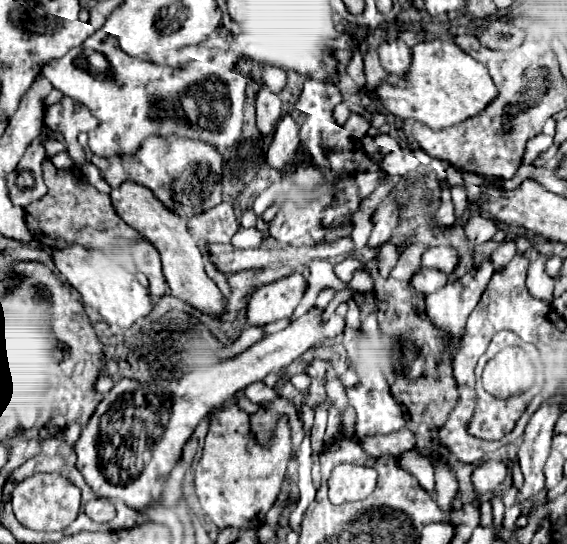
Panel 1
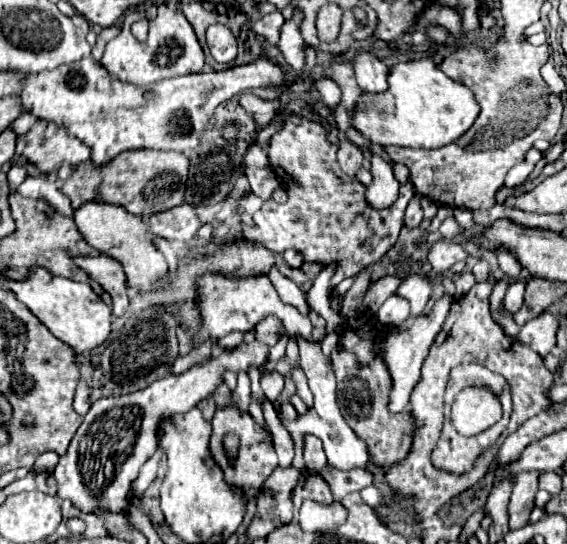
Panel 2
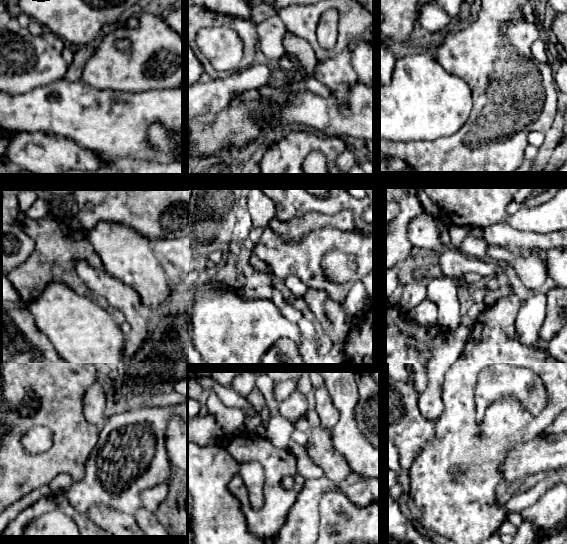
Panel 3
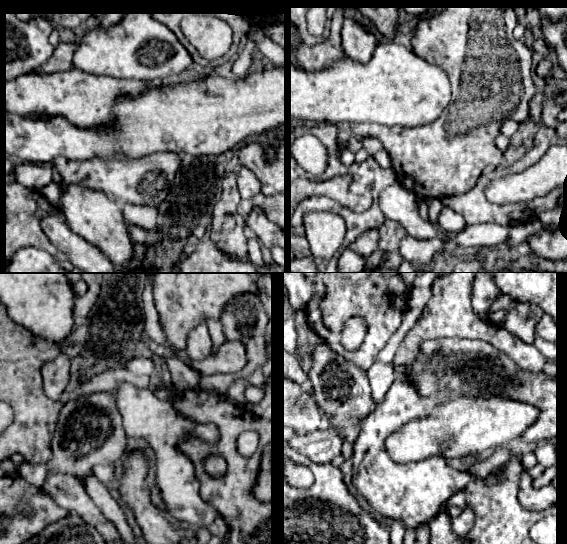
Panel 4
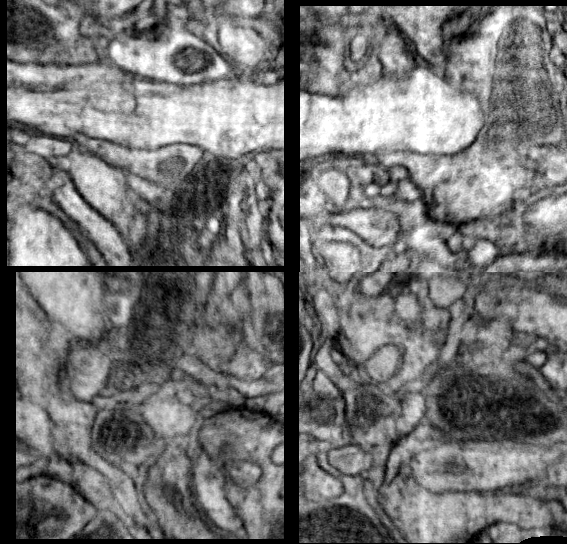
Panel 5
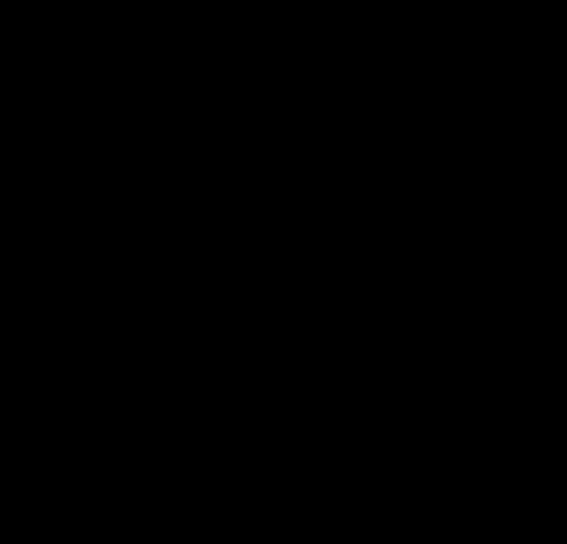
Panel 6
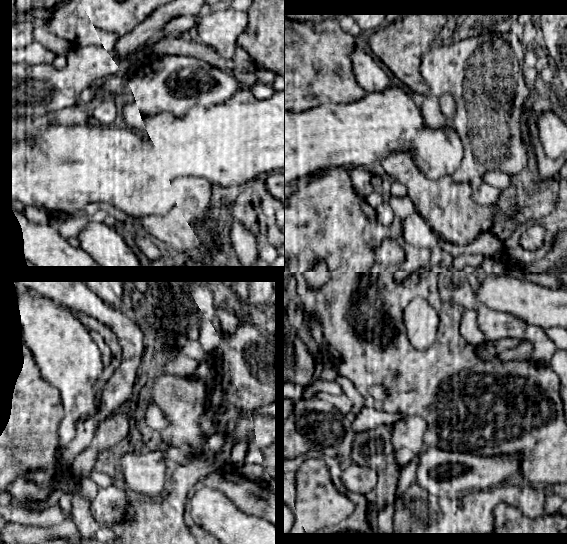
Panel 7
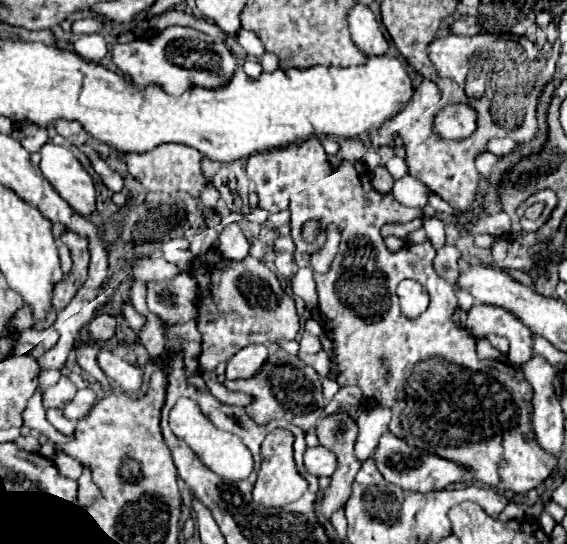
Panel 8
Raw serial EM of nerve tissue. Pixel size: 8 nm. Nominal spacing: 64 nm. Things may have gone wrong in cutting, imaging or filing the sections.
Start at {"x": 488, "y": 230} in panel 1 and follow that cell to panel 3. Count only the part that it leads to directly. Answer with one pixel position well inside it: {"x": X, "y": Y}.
{"x": 455, "y": 264}

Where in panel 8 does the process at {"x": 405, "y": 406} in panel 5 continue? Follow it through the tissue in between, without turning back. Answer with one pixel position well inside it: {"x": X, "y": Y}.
{"x": 374, "y": 424}

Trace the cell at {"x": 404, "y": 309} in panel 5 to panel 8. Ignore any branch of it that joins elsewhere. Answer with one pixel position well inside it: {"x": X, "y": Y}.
{"x": 414, "y": 299}

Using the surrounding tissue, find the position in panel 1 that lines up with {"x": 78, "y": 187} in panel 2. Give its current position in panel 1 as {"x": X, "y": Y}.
{"x": 109, "y": 160}

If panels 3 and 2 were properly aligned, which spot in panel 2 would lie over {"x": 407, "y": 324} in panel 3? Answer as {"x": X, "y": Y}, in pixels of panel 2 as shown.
{"x": 378, "y": 316}

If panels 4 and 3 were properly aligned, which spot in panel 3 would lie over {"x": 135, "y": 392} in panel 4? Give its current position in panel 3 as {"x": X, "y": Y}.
{"x": 173, "y": 415}

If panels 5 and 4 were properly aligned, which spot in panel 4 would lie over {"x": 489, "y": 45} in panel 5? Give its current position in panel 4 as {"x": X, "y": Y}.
{"x": 452, "y": 22}

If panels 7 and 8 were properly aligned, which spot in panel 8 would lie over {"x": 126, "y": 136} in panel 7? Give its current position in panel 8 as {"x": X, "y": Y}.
{"x": 111, "y": 72}

